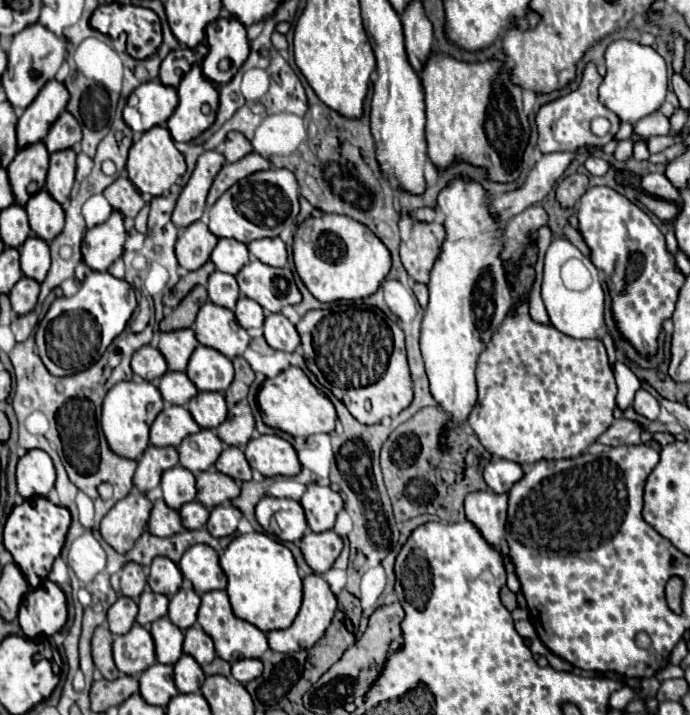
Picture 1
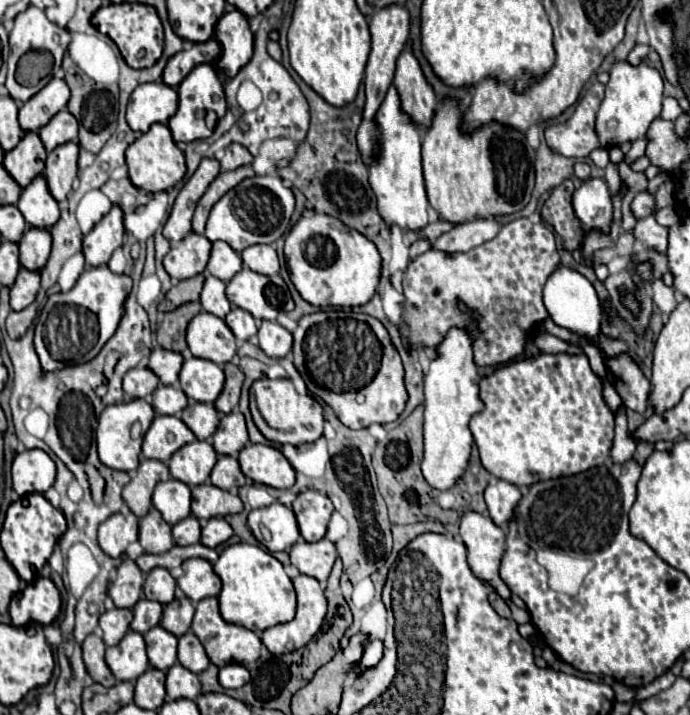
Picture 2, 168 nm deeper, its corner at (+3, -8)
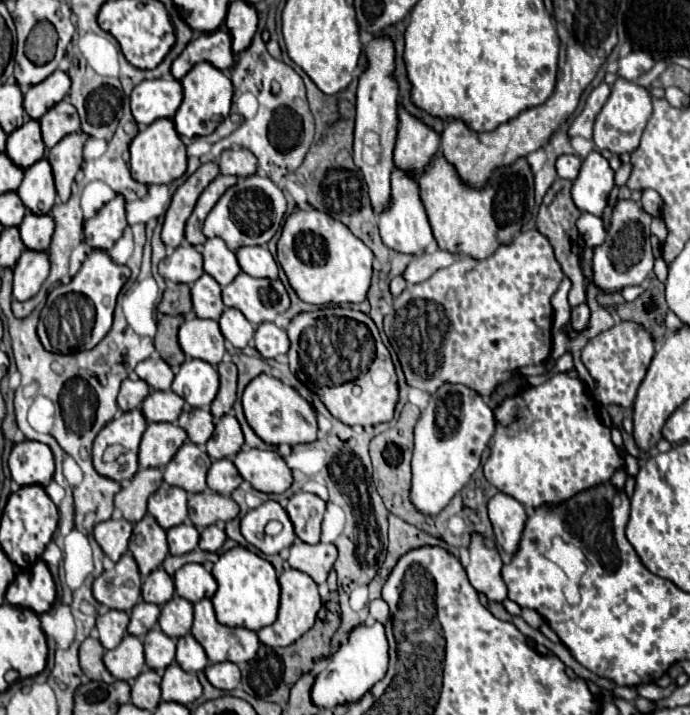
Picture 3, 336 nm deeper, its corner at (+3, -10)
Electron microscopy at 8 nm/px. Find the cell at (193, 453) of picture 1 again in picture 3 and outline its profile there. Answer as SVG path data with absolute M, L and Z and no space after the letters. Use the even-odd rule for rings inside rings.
M185 441L175 457L167 463L163 471L163 479L169 485L185 489L189 495L201 493L207 489L207 471L211 467L211 459L205 447L197 447L195 443Z

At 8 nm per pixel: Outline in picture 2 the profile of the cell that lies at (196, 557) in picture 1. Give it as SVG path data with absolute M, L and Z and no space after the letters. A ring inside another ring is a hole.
M187 559L177 585L193 603L199 603L205 597L217 597L221 593L221 579L207 559Z

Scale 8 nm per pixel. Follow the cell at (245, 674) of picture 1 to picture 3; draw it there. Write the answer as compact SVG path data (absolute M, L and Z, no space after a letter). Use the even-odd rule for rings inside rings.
M213 663L205 667L205 677L209 679L209 683L217 689L223 691L231 691L239 685L241 681L241 671L235 663Z

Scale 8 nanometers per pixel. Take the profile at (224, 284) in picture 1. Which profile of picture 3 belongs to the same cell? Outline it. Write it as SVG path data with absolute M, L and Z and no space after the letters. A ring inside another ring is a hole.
M201 275L191 285L191 303L199 319L219 319L219 315L225 311L221 301L221 287L211 275Z

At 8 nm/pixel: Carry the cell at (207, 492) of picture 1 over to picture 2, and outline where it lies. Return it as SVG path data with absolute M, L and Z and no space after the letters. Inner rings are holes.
M203 483L191 489L191 511L199 521L207 521L217 515L233 515L243 511L243 503L237 495L219 489L211 483Z

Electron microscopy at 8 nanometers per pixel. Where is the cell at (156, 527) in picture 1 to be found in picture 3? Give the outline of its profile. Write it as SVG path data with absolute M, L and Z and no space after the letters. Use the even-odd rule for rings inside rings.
M145 515L135 527L133 533L139 533L143 537L141 545L131 543L129 551L133 553L137 565L139 565L139 573L143 577L147 577L153 569L157 569L163 559L169 555L169 547L167 547L167 537L165 537L165 529L161 529L157 525L157 521L151 515Z

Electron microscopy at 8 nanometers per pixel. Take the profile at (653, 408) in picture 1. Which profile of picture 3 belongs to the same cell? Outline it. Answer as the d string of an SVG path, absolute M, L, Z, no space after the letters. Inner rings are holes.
M621 321L611 329L599 333L597 337L589 339L589 343L581 351L581 361L597 383L595 401L601 405L613 403L621 407L631 407L637 395L637 387L653 359L653 353L655 353L653 335L641 323L633 321Z

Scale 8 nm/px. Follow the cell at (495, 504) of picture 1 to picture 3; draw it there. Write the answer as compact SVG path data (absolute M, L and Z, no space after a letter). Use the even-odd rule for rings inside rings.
M475 533L469 545L469 555L471 555L471 561L465 567L465 571L467 571L471 585L479 593L487 595L489 601L501 603L503 599L507 599L507 587L501 579L503 561L499 557L499 551L487 549L481 535Z

